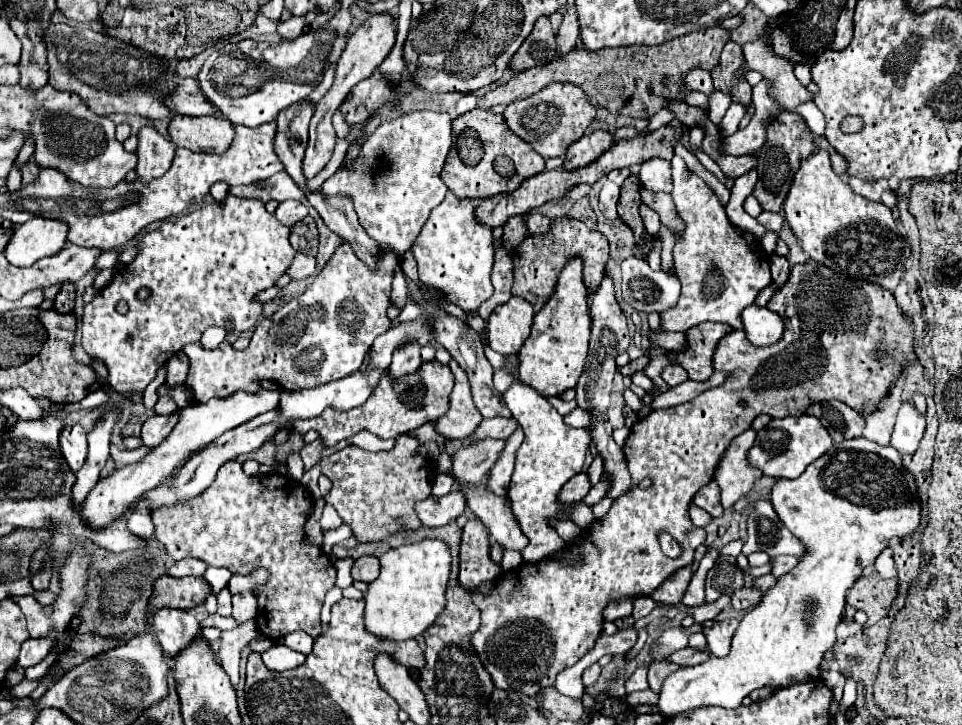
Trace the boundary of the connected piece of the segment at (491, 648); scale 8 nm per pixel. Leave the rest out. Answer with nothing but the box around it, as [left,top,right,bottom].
[472,261,914,697]

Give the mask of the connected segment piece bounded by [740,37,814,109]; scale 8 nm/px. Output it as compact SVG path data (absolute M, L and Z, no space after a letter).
M764 37L746 43L742 51L744 51L744 63L740 67L742 75L746 75L748 71L760 71L764 77L772 79L774 93L778 95L778 99L782 99L782 103L786 103L788 109L794 109L796 105L814 99L814 95L794 77L792 63L786 57L776 55L772 45Z

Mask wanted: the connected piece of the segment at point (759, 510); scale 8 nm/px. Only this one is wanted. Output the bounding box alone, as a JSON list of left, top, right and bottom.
[742,501,808,557]

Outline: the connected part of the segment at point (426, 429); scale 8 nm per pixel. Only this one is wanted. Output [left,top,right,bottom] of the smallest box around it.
[412,421,446,447]

